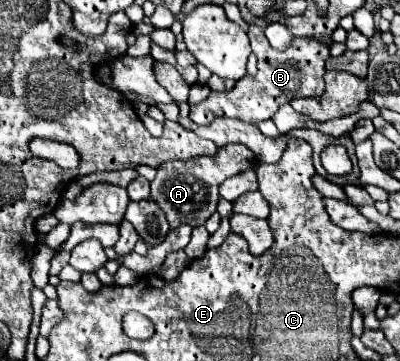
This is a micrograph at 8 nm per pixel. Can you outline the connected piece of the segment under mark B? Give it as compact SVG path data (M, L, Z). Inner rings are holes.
M251 25L249 39L251 39L253 53L259 57L259 73L255 77L245 75L241 81L237 81L237 85L231 91L211 93L199 105L191 105L189 119L193 123L209 125L217 117L231 117L231 119L239 119L239 121L257 125L259 121L271 119L273 113L281 105L291 103L293 99L321 97L321 93L325 89L325 81L323 81L325 61L329 59L329 47L327 45L301 37L301 39L293 39L291 47L287 47L285 51L277 51L269 45L267 37L263 35L263 29L257 27L257 25ZM251 89L253 89L253 95L251 95Z

